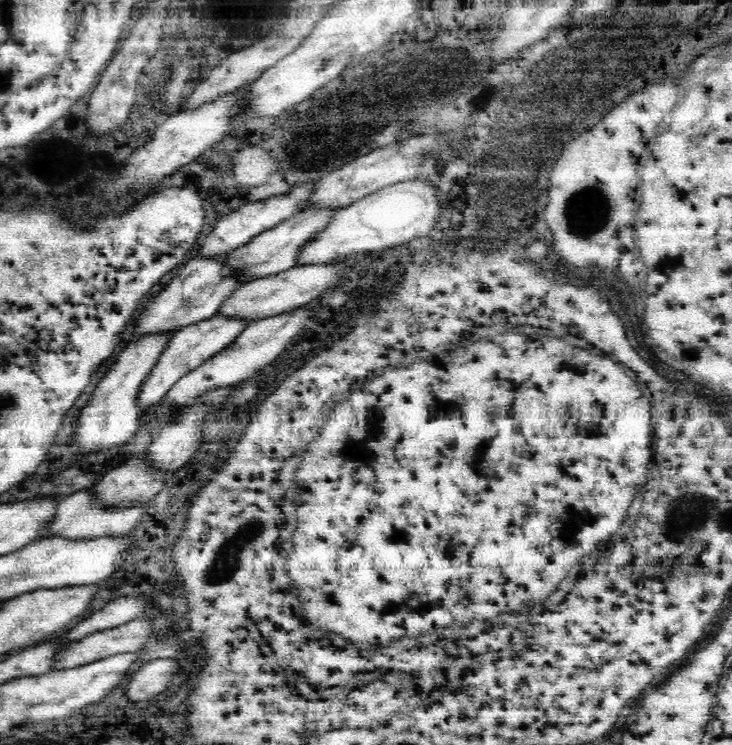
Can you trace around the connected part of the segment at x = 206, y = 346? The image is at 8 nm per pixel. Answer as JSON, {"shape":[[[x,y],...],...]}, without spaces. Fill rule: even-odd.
{"shape":[[[216,314],[201,323],[192,324],[176,331],[169,343],[163,348],[162,354],[157,358],[156,364],[151,368],[150,374],[144,379],[139,388],[137,404],[142,410],[161,403],[164,395],[191,370],[230,346],[238,335],[246,328],[250,322],[238,320],[237,318],[226,318],[221,314]]]}

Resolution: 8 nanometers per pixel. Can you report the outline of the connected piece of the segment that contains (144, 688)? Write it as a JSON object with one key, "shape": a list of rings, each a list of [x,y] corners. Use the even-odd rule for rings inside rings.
{"shape":[[[168,658],[150,660],[130,673],[124,694],[134,702],[148,700],[150,696],[164,692],[170,686],[172,676],[178,674],[180,670],[182,666],[176,660],[168,660]]]}

